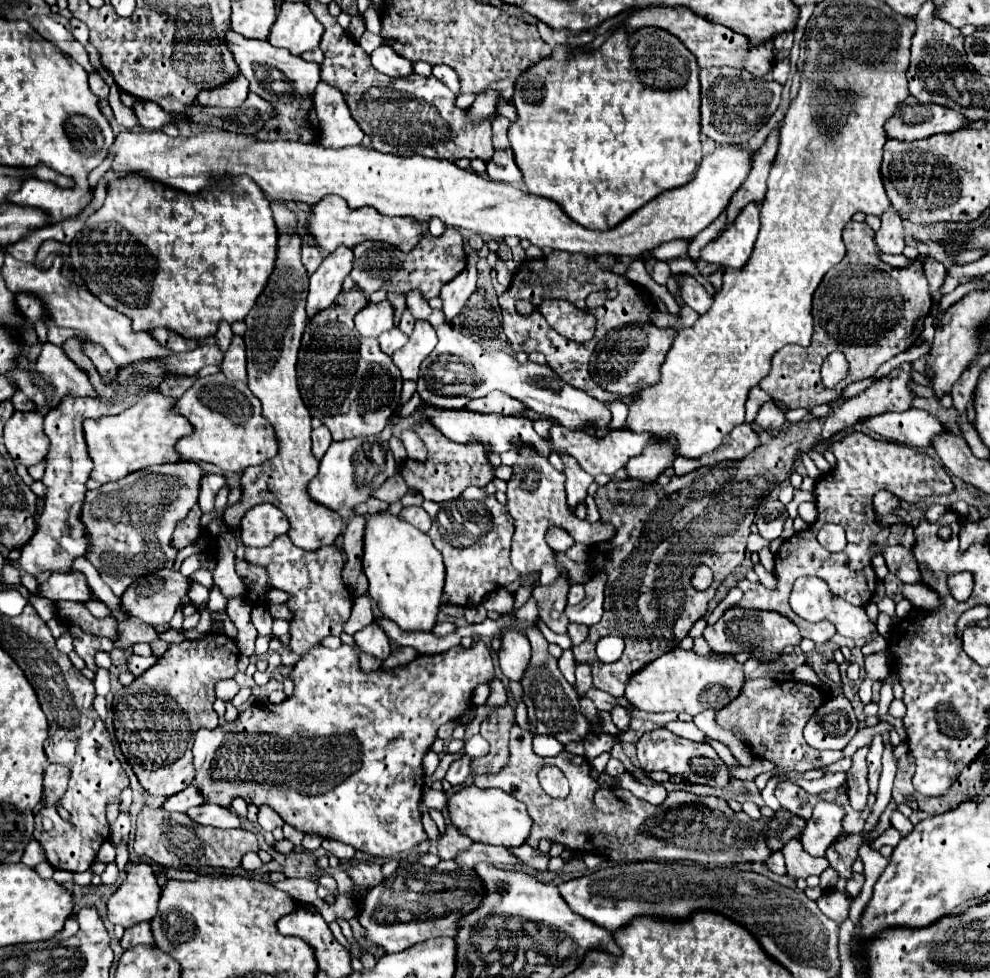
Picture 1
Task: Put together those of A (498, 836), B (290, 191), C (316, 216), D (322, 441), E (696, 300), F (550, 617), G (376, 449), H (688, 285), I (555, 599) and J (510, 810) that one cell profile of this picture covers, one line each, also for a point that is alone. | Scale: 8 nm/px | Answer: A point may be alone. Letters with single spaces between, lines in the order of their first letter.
A J
B
C
D
E H
F I
G

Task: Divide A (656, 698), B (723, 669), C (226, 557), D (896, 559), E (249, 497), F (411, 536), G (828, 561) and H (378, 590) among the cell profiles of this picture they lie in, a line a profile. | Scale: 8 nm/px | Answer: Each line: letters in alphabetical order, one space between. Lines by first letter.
A B
C E
D
F H
G

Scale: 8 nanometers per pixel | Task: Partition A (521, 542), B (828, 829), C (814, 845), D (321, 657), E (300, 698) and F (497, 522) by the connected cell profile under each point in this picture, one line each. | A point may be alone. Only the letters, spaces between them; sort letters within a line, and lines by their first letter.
A
B C
D E
F

